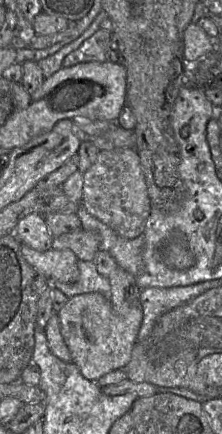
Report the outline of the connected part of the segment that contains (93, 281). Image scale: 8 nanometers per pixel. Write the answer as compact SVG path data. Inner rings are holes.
M78 260L80 276L77 282L72 284L59 281L49 281L52 288L59 289L67 298L86 293L100 293L110 300L110 282L108 277L100 275L93 261Z

